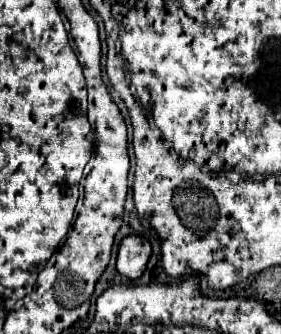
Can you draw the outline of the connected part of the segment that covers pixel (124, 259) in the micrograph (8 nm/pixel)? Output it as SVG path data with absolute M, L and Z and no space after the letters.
M139 236L123 238L117 254L117 272L129 280L141 278L145 272L147 260L151 256L151 244Z

